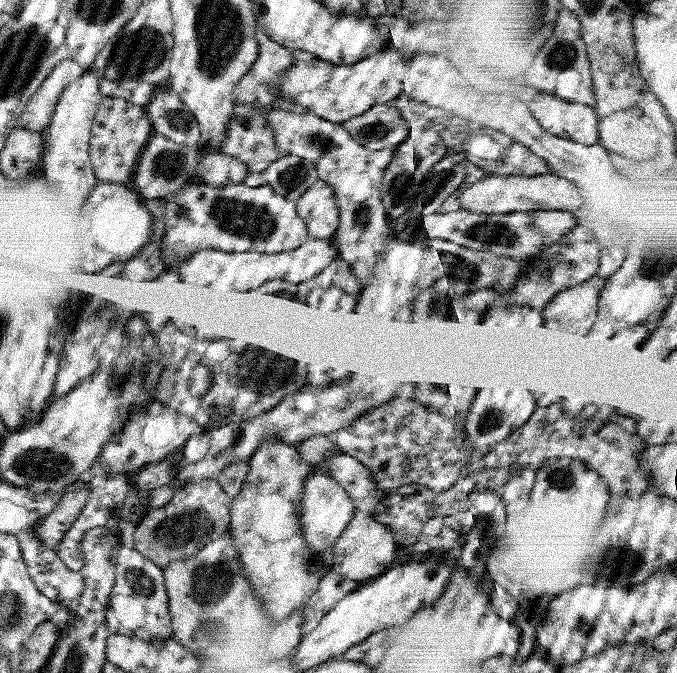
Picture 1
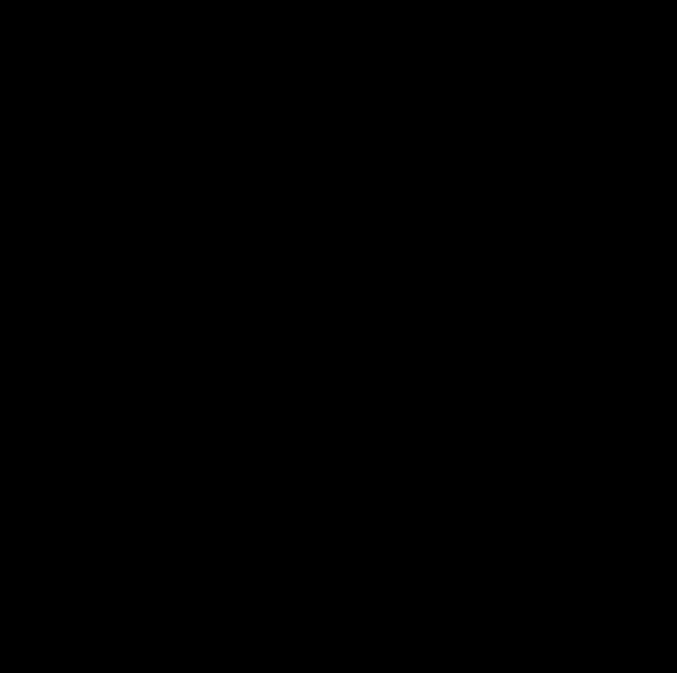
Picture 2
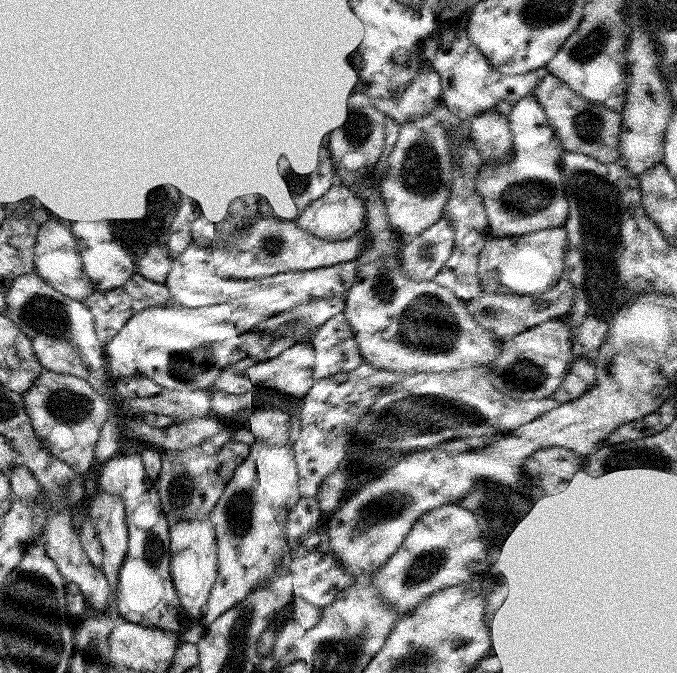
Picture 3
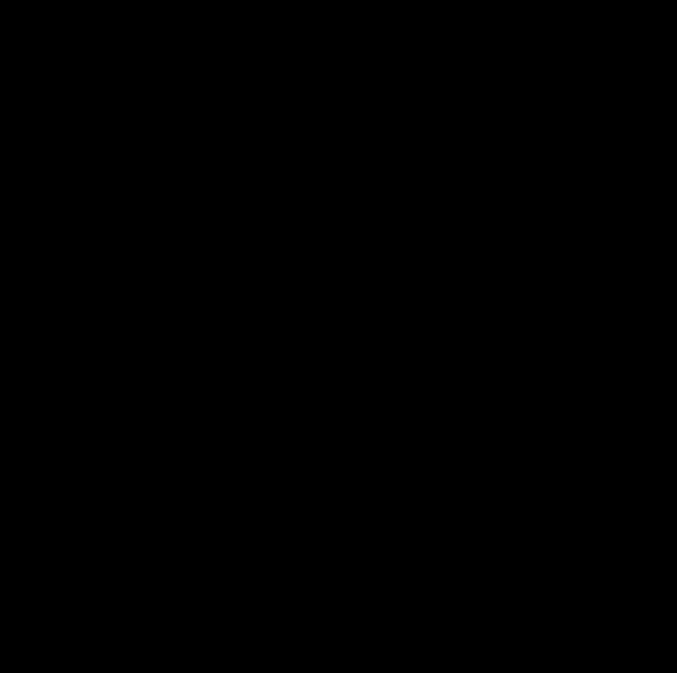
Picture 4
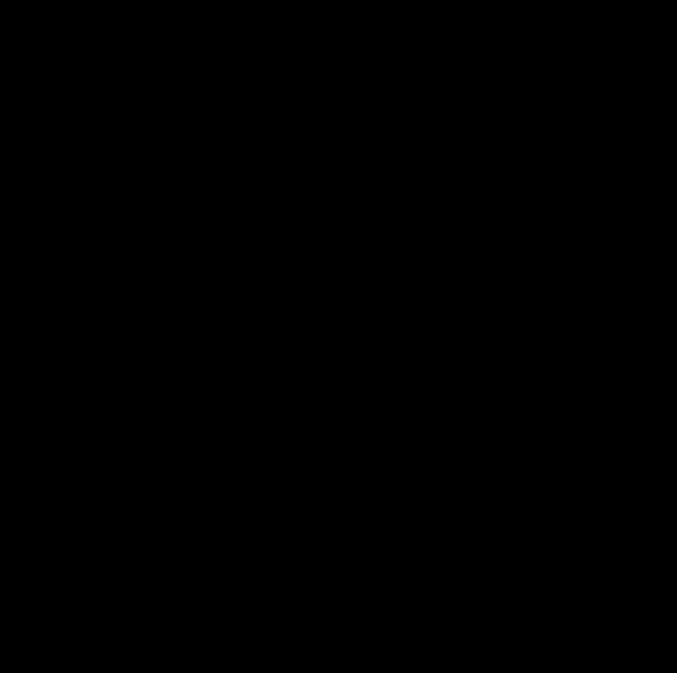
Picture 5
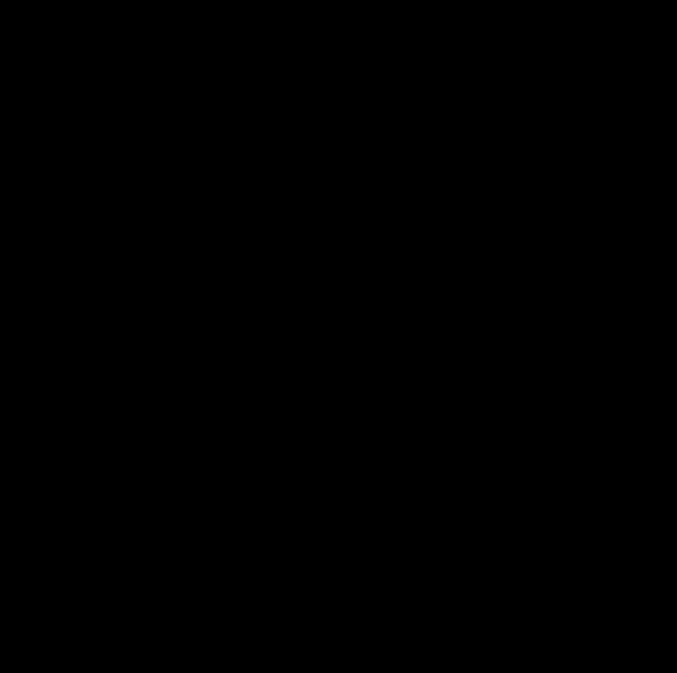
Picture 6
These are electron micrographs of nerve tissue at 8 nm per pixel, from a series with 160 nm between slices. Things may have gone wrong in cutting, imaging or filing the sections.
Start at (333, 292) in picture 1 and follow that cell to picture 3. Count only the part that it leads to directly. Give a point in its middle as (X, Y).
(336, 354)

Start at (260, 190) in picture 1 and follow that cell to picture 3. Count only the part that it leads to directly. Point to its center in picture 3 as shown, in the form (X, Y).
(201, 280)

